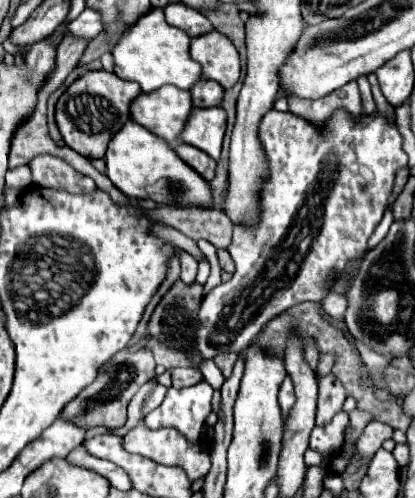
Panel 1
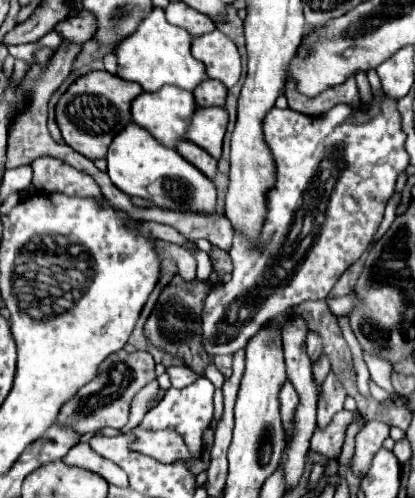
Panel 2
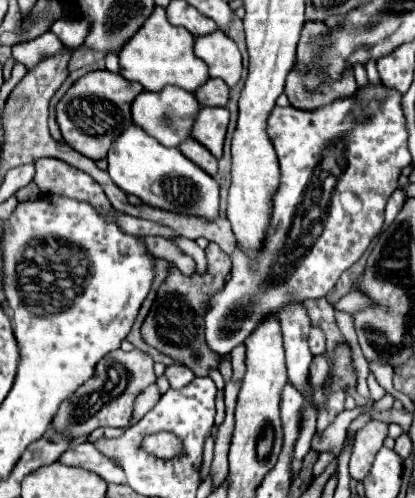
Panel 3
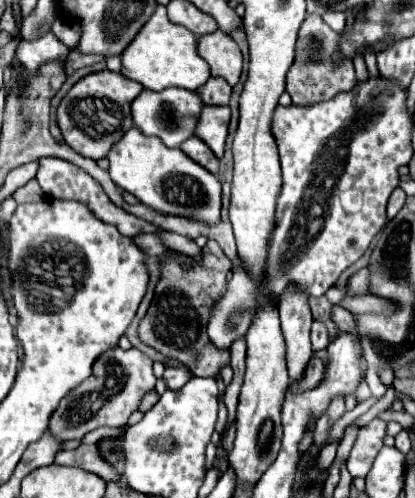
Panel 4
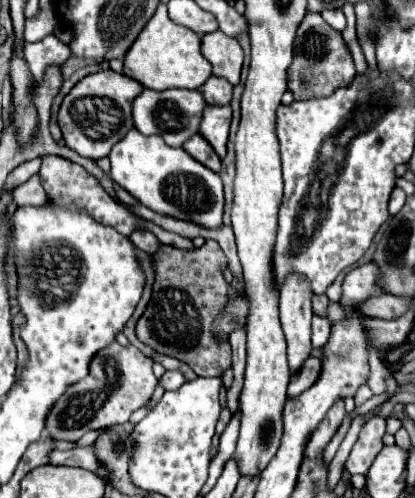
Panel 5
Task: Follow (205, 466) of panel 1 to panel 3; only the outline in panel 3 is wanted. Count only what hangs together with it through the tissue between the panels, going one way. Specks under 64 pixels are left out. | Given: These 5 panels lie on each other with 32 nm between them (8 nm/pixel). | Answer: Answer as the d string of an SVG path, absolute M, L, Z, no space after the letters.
M158 432L158 434L152 434L152 436L144 436L140 446L148 454L154 454L154 456L158 456L162 460L176 458L184 450L184 446L180 444L180 438L174 436L172 432Z

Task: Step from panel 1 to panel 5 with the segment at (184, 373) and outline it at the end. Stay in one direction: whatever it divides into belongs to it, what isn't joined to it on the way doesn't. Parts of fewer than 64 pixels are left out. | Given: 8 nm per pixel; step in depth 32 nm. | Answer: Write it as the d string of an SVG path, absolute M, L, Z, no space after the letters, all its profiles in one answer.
M166 370L164 376L160 378L160 384L164 386L164 390L178 390L184 382L186 382L186 378L180 370Z

